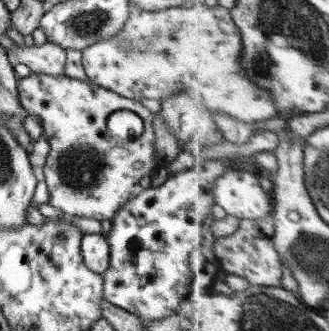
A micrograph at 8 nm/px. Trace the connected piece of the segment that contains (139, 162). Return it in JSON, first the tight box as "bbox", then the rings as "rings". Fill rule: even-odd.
{"bbox":[18,73,159,220],"rings":[[[33,73],[30,77],[19,79],[18,96],[28,116],[37,117],[43,127],[43,134],[50,144],[50,153],[43,168],[49,198],[48,204],[62,210],[66,216],[78,215],[88,219],[112,220],[114,214],[139,192],[151,187],[152,174],[159,167],[154,147],[154,127],[152,119],[155,114],[150,112],[138,100],[126,99],[125,96],[113,93],[93,83],[79,81],[70,77],[54,77]],[[115,111],[133,111],[143,119],[143,132],[136,138],[124,141],[109,132],[108,116]]]}

